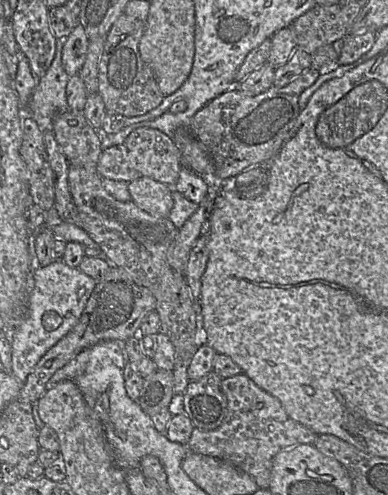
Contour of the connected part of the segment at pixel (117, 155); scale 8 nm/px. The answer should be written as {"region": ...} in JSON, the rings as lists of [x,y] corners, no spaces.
{"region":[[[150,127],[132,131],[123,143],[104,149],[97,163],[97,173],[102,178],[130,182],[140,177],[150,177],[173,187],[181,169],[181,152],[165,133]]]}

